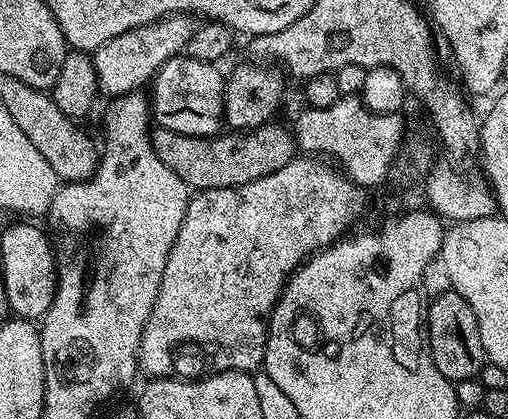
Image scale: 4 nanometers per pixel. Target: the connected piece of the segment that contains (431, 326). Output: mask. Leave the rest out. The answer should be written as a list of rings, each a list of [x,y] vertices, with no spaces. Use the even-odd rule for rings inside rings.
[[[444,290],[427,304],[427,347],[429,356],[435,362],[439,374],[451,381],[472,380],[487,363],[483,350],[483,338],[479,338],[479,328],[471,306],[460,294]]]

